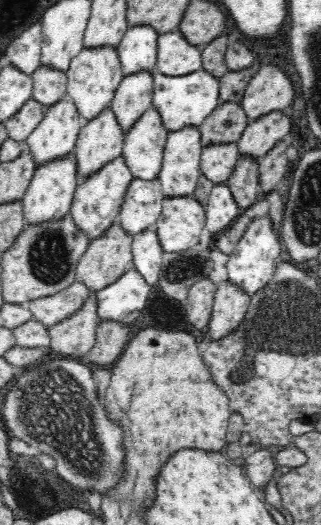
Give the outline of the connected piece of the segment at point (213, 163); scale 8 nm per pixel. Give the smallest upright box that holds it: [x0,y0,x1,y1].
[201,143,239,183]

